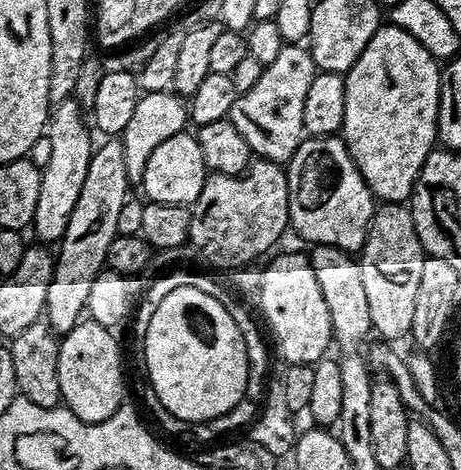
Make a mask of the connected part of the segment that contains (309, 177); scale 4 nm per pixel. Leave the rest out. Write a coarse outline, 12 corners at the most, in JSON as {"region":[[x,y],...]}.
{"region":[[340,136],[287,162],[289,219],[313,245],[359,251],[375,198]]}

